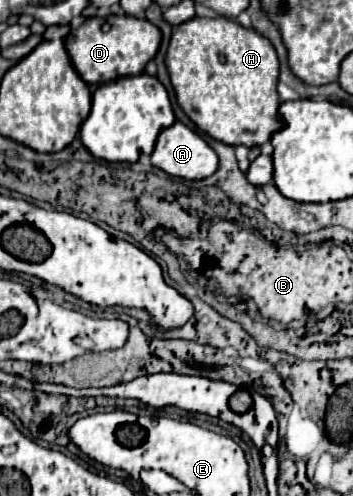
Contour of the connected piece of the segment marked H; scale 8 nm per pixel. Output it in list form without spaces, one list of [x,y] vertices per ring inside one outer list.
[[[195,16],[179,24],[171,34],[165,64],[179,106],[191,118],[191,122],[211,138],[229,146],[237,146],[237,144],[259,146],[267,142],[275,130],[281,128],[281,120],[277,118],[279,60],[271,42],[265,36],[261,36],[257,30],[243,28],[235,20],[227,20],[223,16],[217,18]]]

